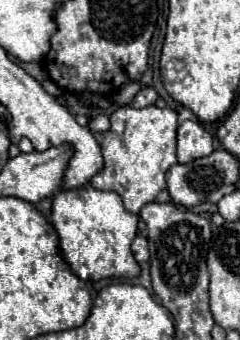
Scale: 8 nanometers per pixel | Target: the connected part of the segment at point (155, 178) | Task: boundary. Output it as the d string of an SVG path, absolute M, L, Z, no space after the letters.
M151 105L145 109L115 109L111 113L111 129L101 139L103 169L91 179L91 185L95 189L119 193L125 209L137 215L143 205L155 201L155 197L167 187L165 171L177 163L177 125L177 113L169 107L159 109Z

